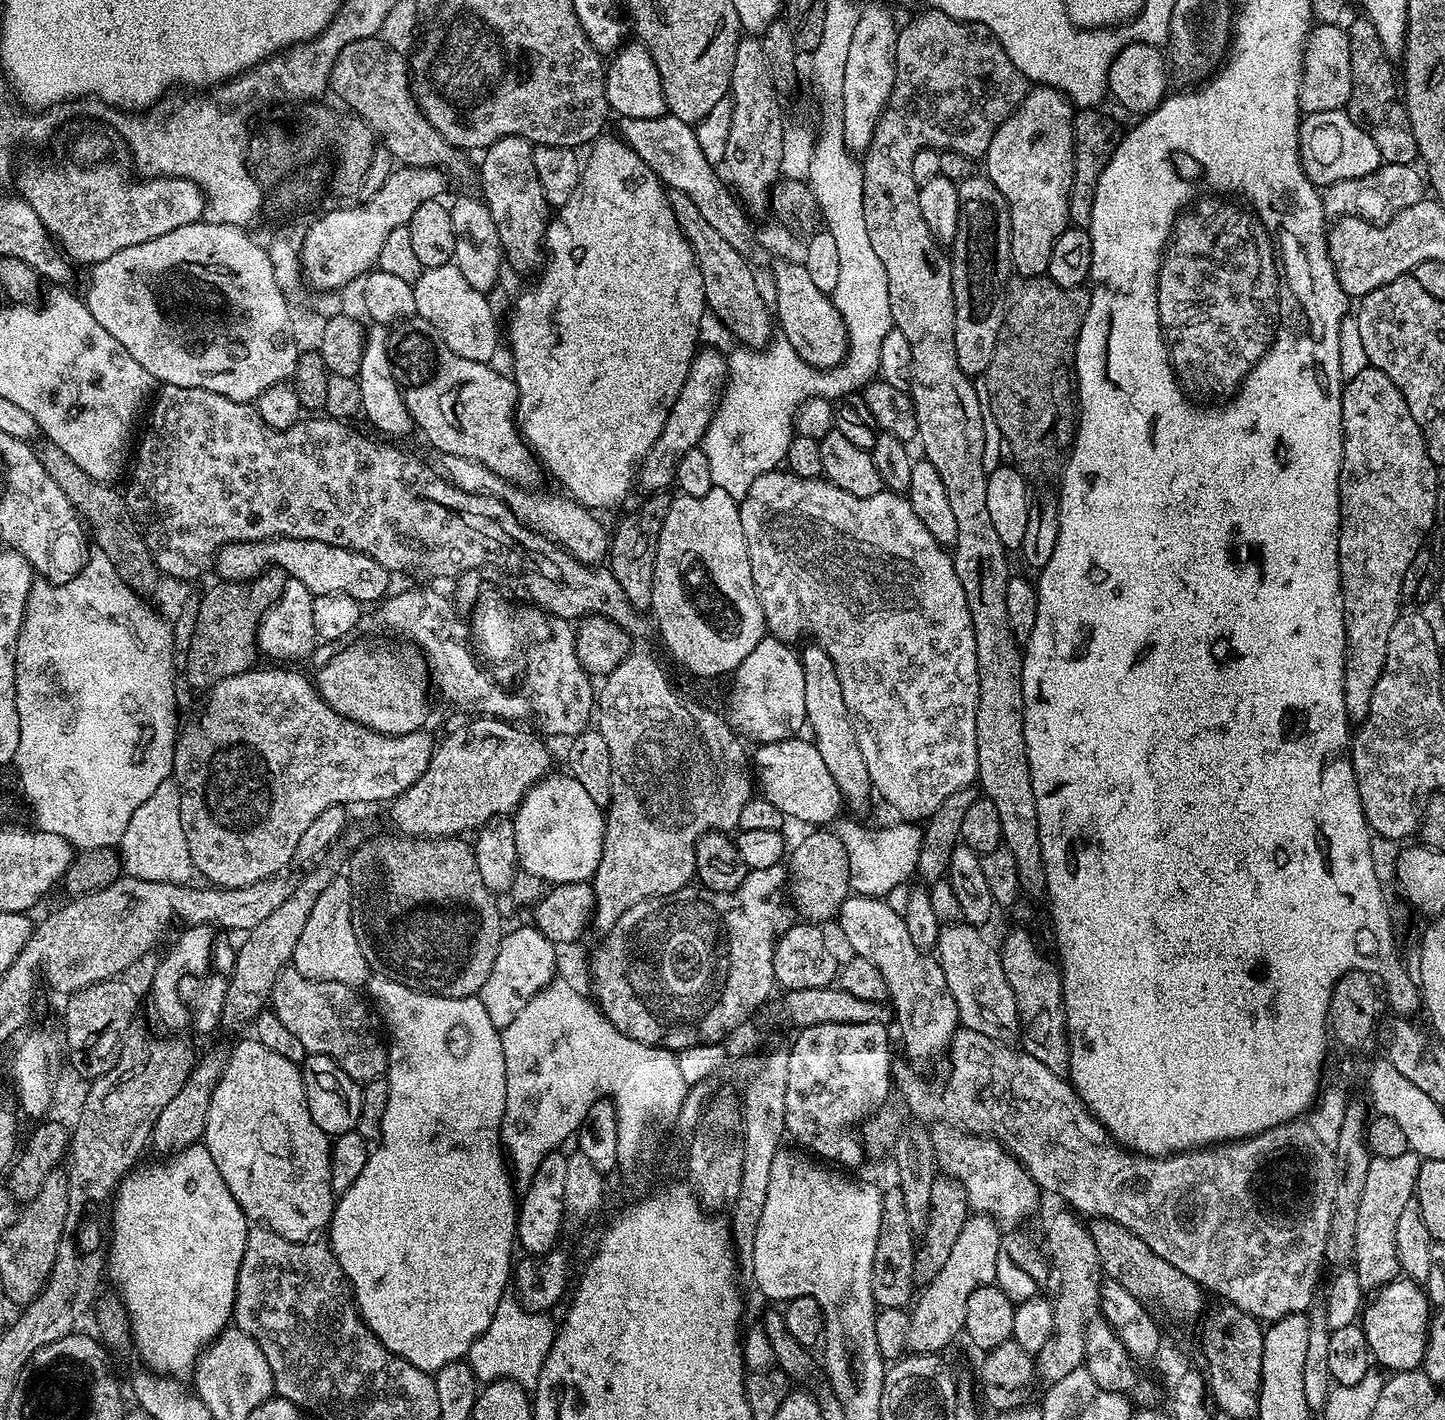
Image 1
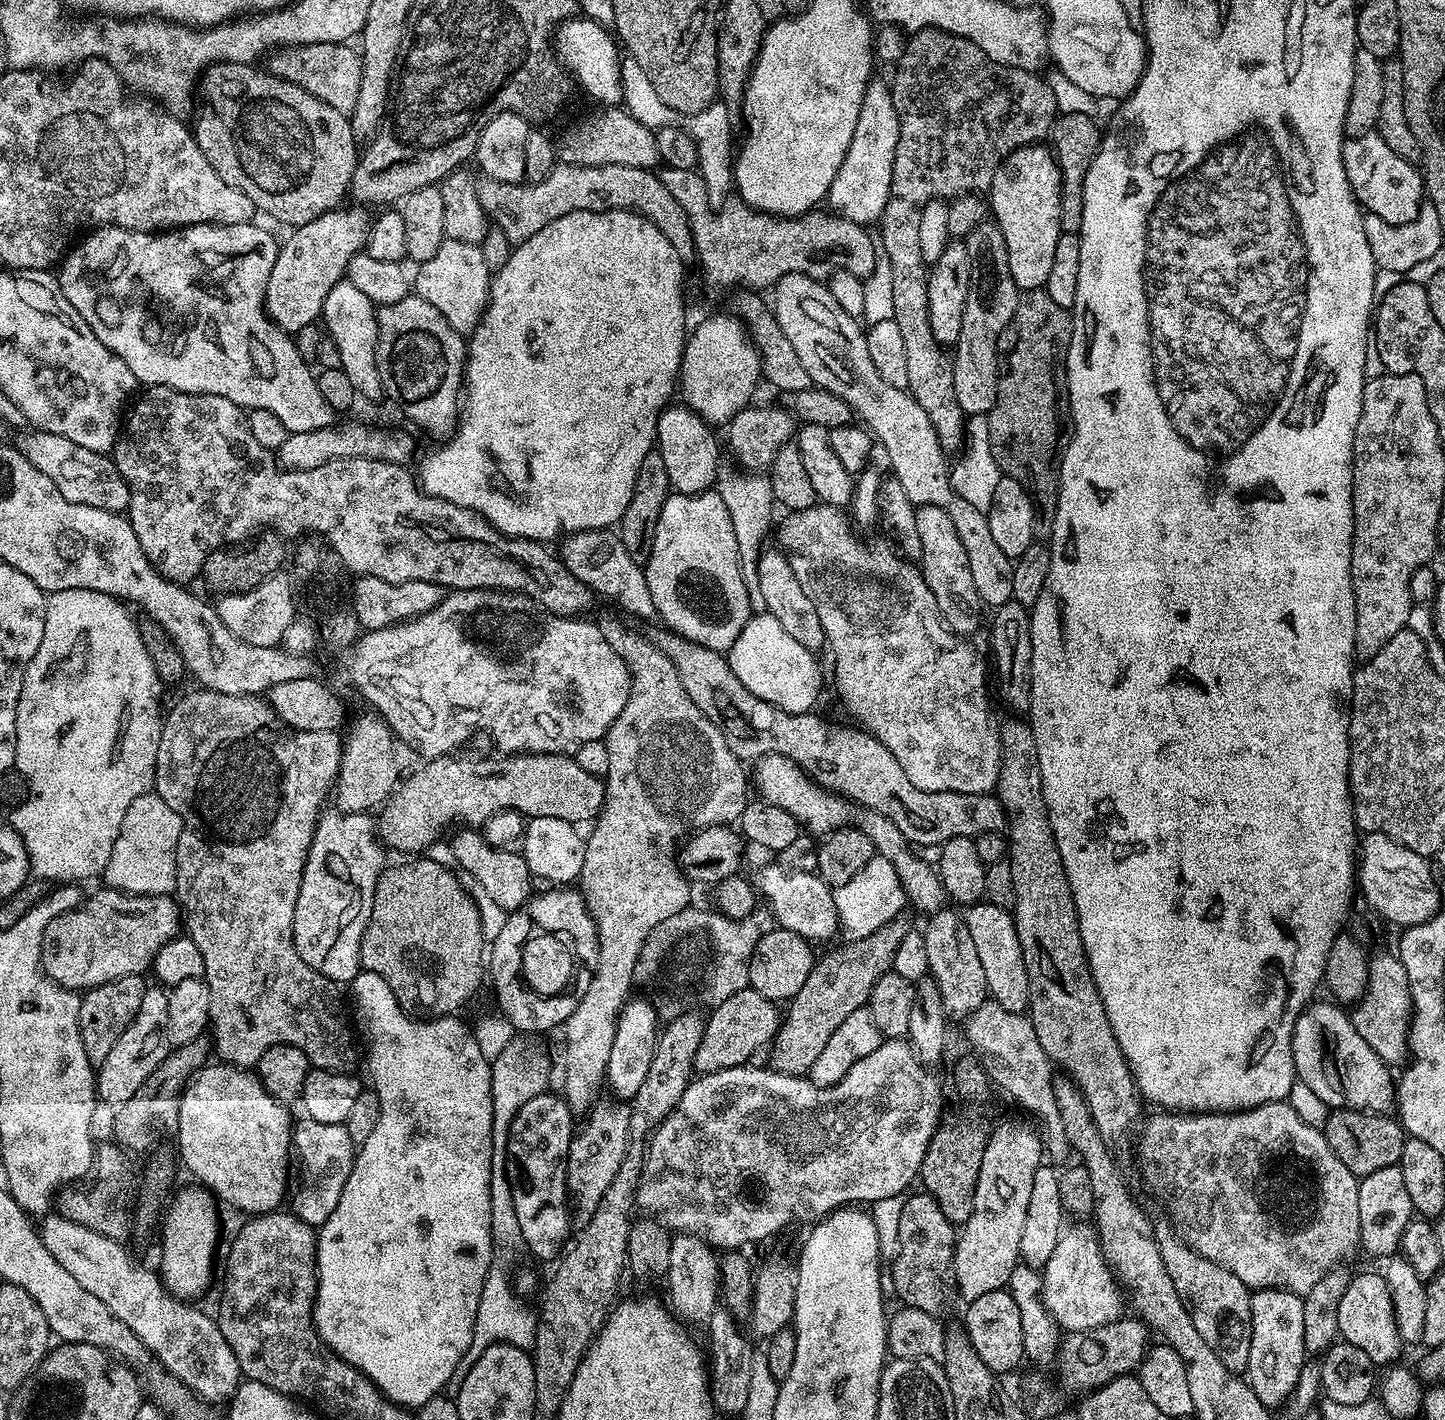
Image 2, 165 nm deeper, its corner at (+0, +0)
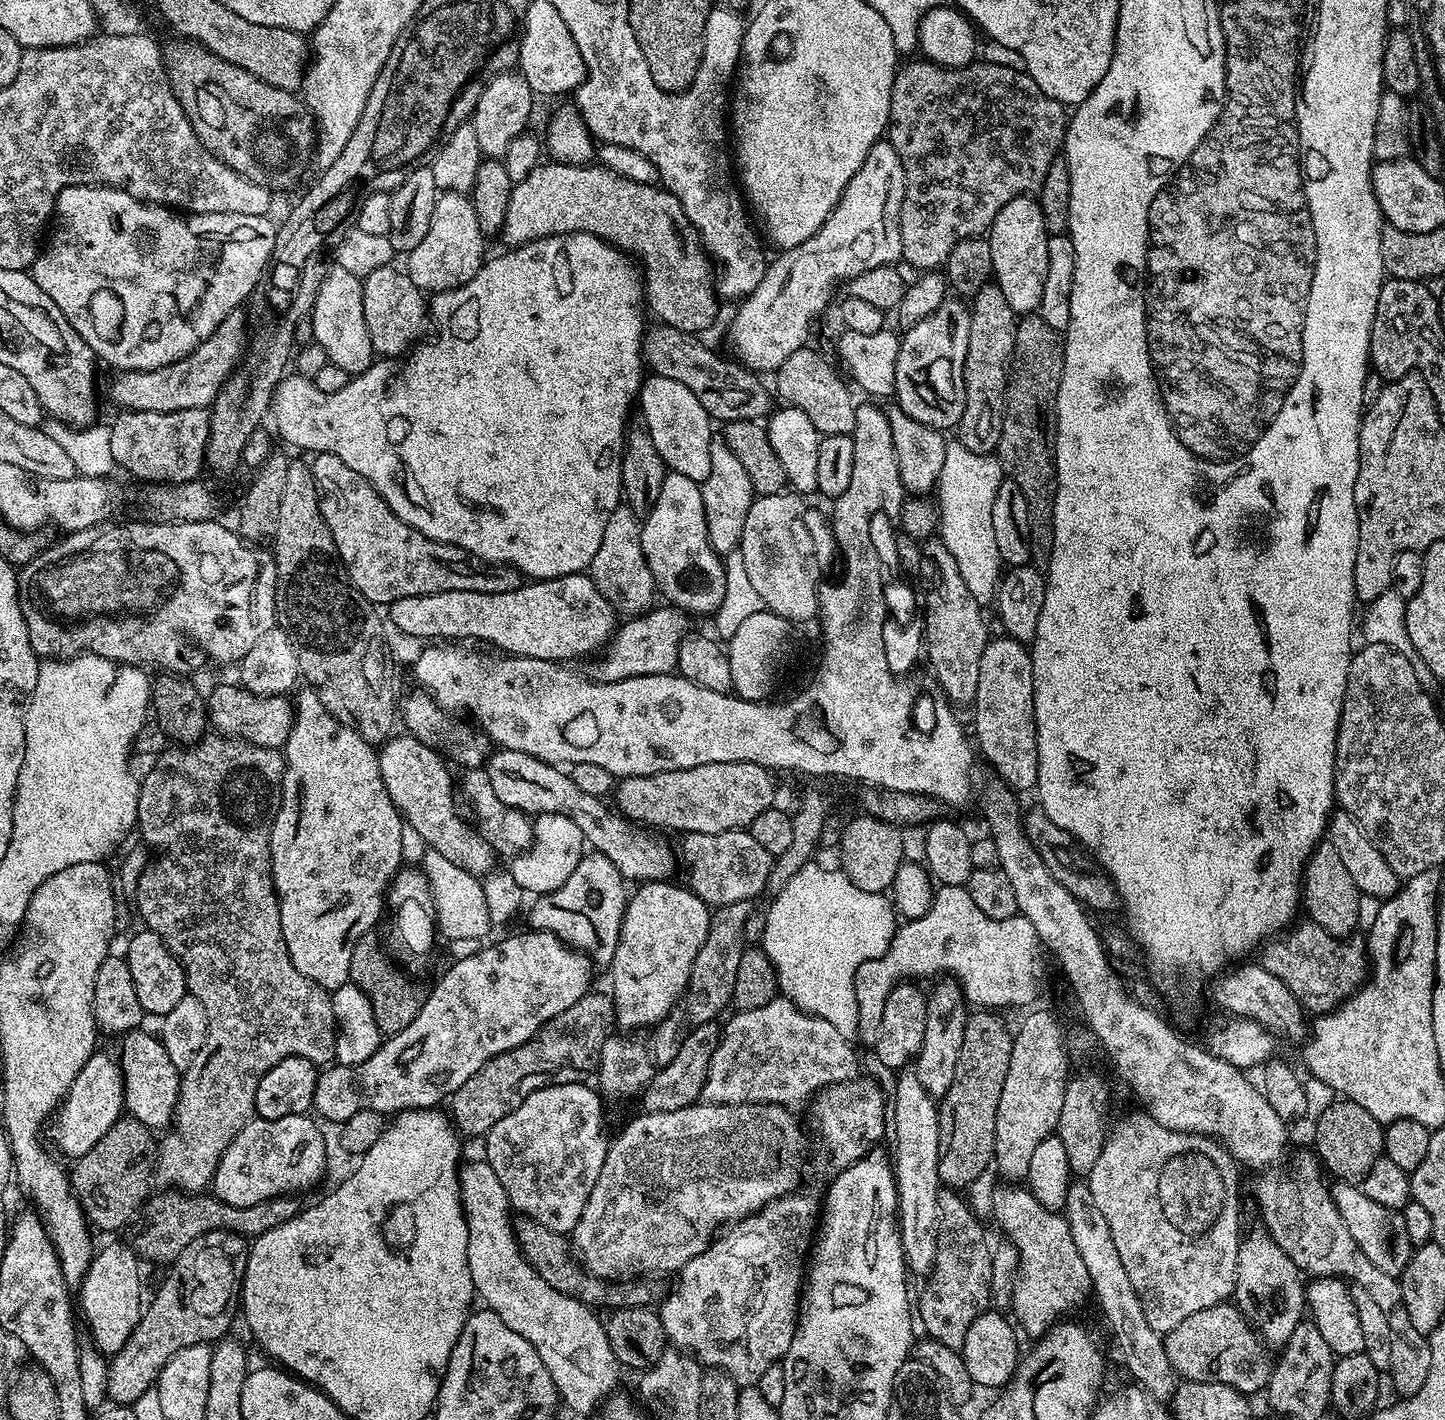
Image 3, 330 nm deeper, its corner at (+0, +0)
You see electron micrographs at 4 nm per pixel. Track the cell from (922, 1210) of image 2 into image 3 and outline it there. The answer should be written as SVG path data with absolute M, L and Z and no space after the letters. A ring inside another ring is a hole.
M947 1186L941 1187L940 1193L938 1194L938 1214L940 1215L939 1220L936 1221L936 1257L934 1258L934 1266L932 1267L931 1272L928 1273L926 1277L926 1283L924 1289L920 1292L920 1304L918 1300L918 1320L924 1323L924 1328L929 1337L938 1342L942 1342L946 1346L960 1350L963 1349L964 1343L966 1342L966 1330L970 1330L970 1322L974 1322L974 1318L979 1316L982 1312L989 1311L990 1305L988 1304L994 1297L994 1289L992 1286L992 1248L988 1240L984 1237L984 1228L980 1225L980 1220L975 1216L974 1213L968 1209L968 1204L963 1200L961 1193L959 1191L953 1190Z

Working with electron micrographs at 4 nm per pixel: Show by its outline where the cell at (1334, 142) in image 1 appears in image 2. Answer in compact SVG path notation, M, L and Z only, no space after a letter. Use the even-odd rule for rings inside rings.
M1375 131L1345 139L1342 166L1361 209L1391 224L1409 224L1419 214L1426 196L1421 169L1406 162L1406 158L1398 158L1398 154L1394 154L1394 150L1390 150Z

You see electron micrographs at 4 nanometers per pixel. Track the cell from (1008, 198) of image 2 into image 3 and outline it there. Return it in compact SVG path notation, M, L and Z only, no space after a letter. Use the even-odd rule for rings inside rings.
M1031 195L1019 196L1006 202L1006 206L998 210L991 231L987 233L994 283L1002 290L1006 302L1010 302L1010 310L1017 314L1035 313L1042 302L1049 235L1046 222L1042 218L1040 201Z

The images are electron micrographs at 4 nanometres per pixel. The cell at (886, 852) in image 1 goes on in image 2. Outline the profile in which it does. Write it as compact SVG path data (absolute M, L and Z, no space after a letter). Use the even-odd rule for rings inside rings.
M873 855L870 870L858 873L850 882L832 892L836 913L840 919L839 931L845 932L847 939L861 940L884 928L895 916L901 915L906 908L902 882L894 866L880 855Z

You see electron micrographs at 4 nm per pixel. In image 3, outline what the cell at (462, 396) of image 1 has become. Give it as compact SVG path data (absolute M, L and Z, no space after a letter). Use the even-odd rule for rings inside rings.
M392 264L363 277L362 314L366 318L366 330L370 330L372 351L380 358L403 357L421 339L419 336L424 327L430 324L430 308L425 293L410 282L407 271L400 269L399 272Z

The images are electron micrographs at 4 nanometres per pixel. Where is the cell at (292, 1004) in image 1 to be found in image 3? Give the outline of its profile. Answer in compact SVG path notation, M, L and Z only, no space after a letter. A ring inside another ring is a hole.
M208 734L196 744L187 746L172 746L169 752L164 752L152 764L152 769L145 774L144 780L139 781L140 797L136 811L138 833L149 844L147 847L154 853L154 859L148 864L137 883L134 893L136 908L144 919L143 927L147 931L158 934L162 942L180 960L184 968L188 991L191 996L198 998L202 1006L206 1006L208 1019L208 1033L202 1050L194 1058L188 1068L183 1069L180 1078L180 1095L176 1097L176 1111L170 1127L159 1137L156 1154L154 1180L157 1185L167 1186L172 1190L179 1190L185 1194L200 1194L211 1185L212 1175L220 1156L226 1146L248 1125L256 1116L256 1091L258 1082L278 1062L291 1056L306 1058L317 1066L328 1066L336 1058L336 1015L332 1009L332 998L329 989L318 986L306 974L302 974L290 962L290 954L286 950L286 942L282 938L282 918L280 917L280 900L276 896L276 887L272 881L272 855L270 854L270 834L272 833L272 818L278 803L278 785L284 777L284 758L275 748L254 746L250 742L222 736Z

